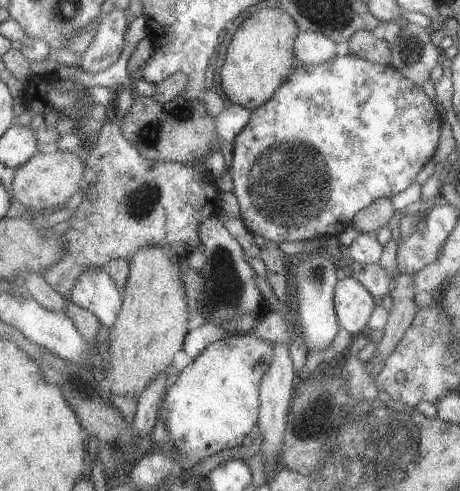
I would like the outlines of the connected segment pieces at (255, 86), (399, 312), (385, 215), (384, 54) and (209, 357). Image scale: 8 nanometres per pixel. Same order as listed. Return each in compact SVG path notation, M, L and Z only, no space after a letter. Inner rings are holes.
M260 7L253 15L243 17L242 26L238 26L226 50L219 74L221 90L230 103L255 110L274 96L297 64L293 47L298 30L292 16L276 8Z
M401 273L398 278L392 280L389 296L392 297L394 304L390 308L386 330L383 331L382 339L376 344L374 357L364 364L372 376L380 373L388 356L414 322L418 309L414 300L415 294L412 292L412 278L413 274Z
M381 197L366 208L362 208L352 218L350 226L360 233L374 232L374 230L384 227L394 214L395 209L391 200Z
M368 30L356 32L348 41L348 48L352 56L370 60L383 66L392 65L391 46L386 40L380 40Z
M230 335L206 346L198 357L182 370L163 396L159 418L164 420L168 436L180 451L176 466L181 470L192 470L193 466L217 453L241 446L245 436L256 426L259 418L259 389L268 370L274 343L260 340L258 336Z

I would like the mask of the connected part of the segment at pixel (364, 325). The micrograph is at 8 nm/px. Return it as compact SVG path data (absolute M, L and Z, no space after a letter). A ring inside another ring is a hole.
M349 275L337 282L333 304L340 329L354 336L368 329L369 319L376 306L372 294Z

